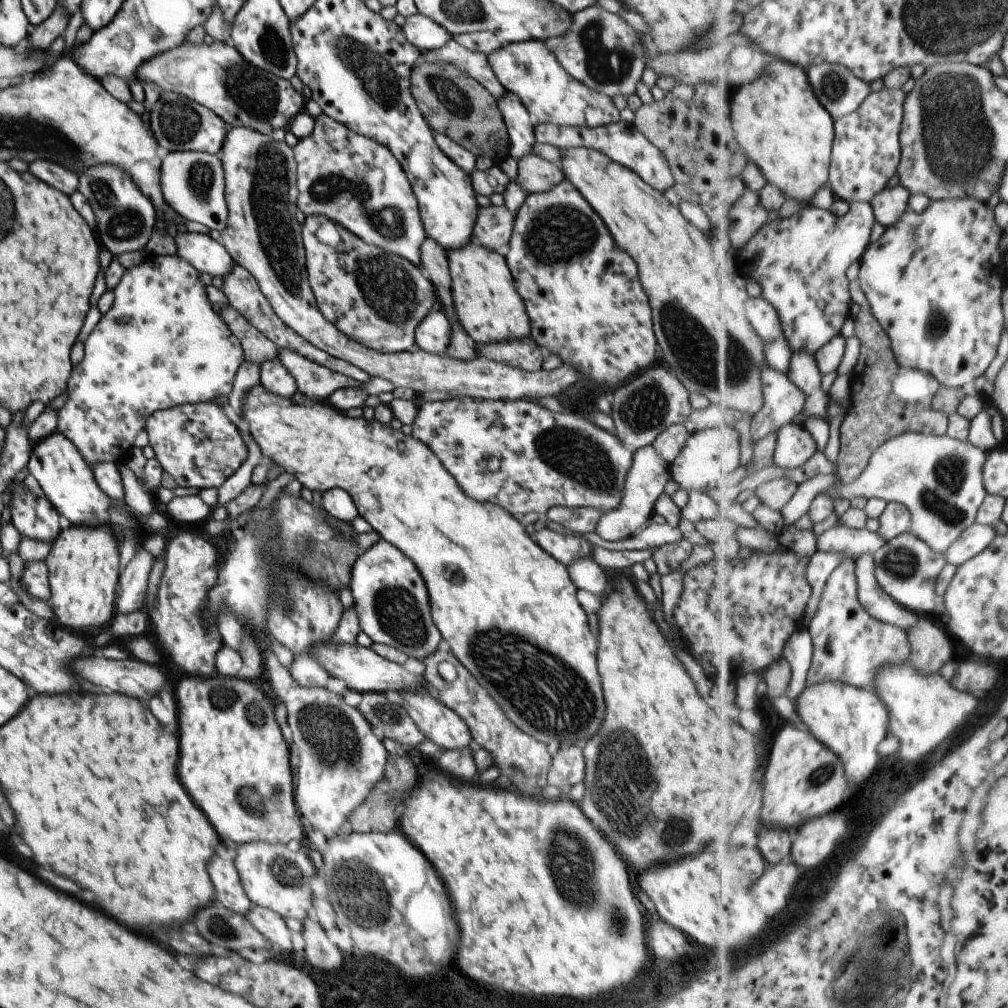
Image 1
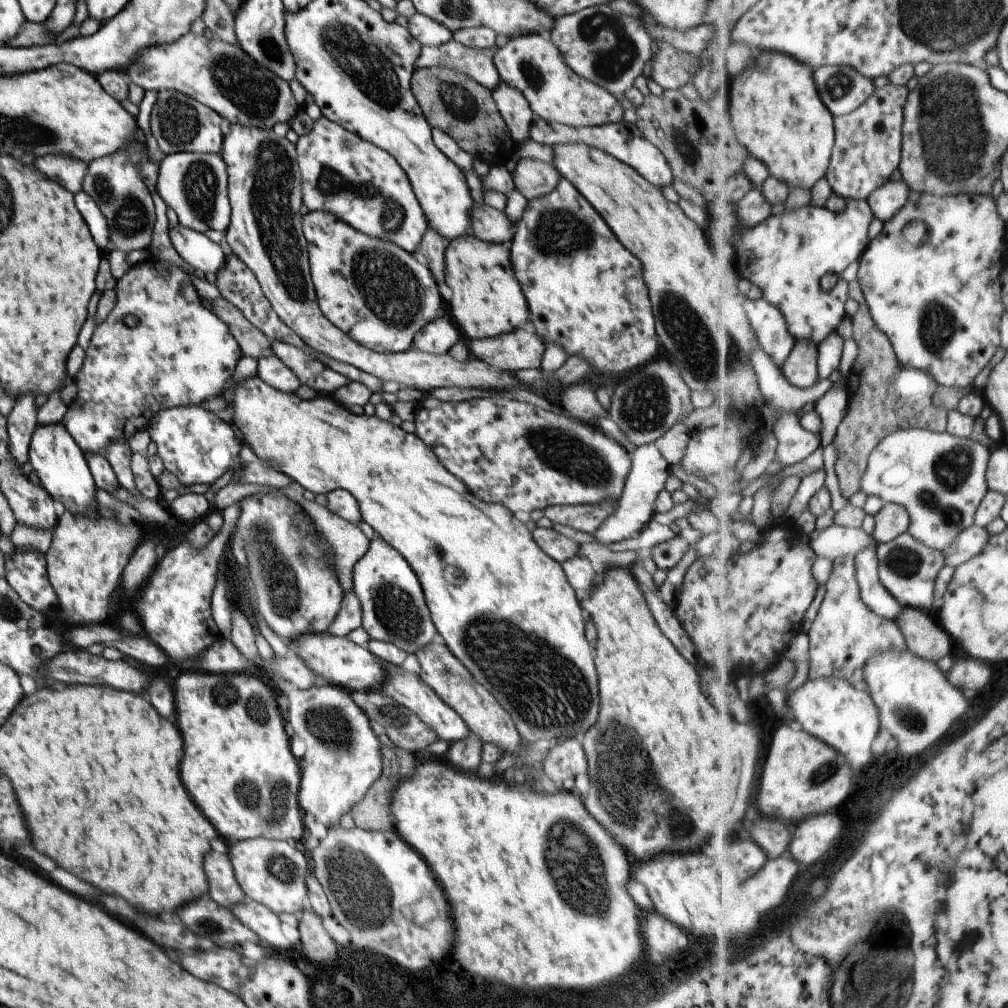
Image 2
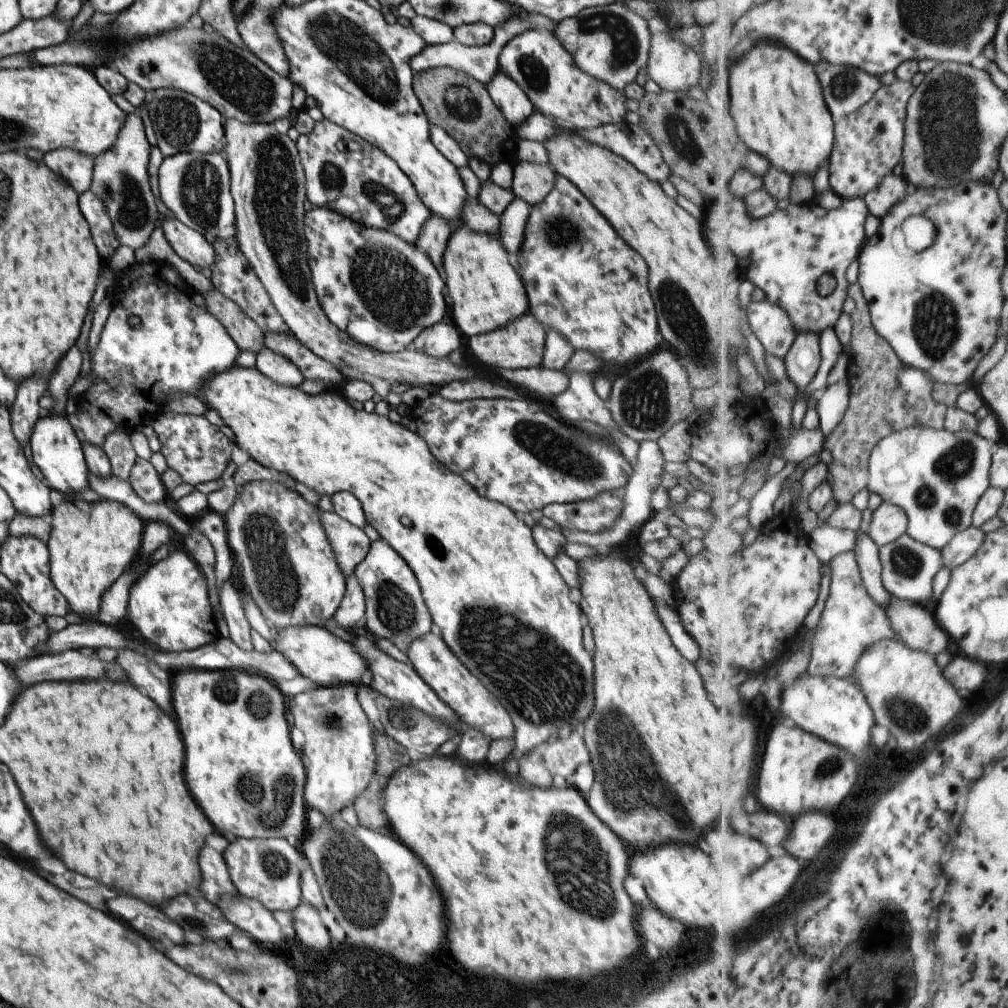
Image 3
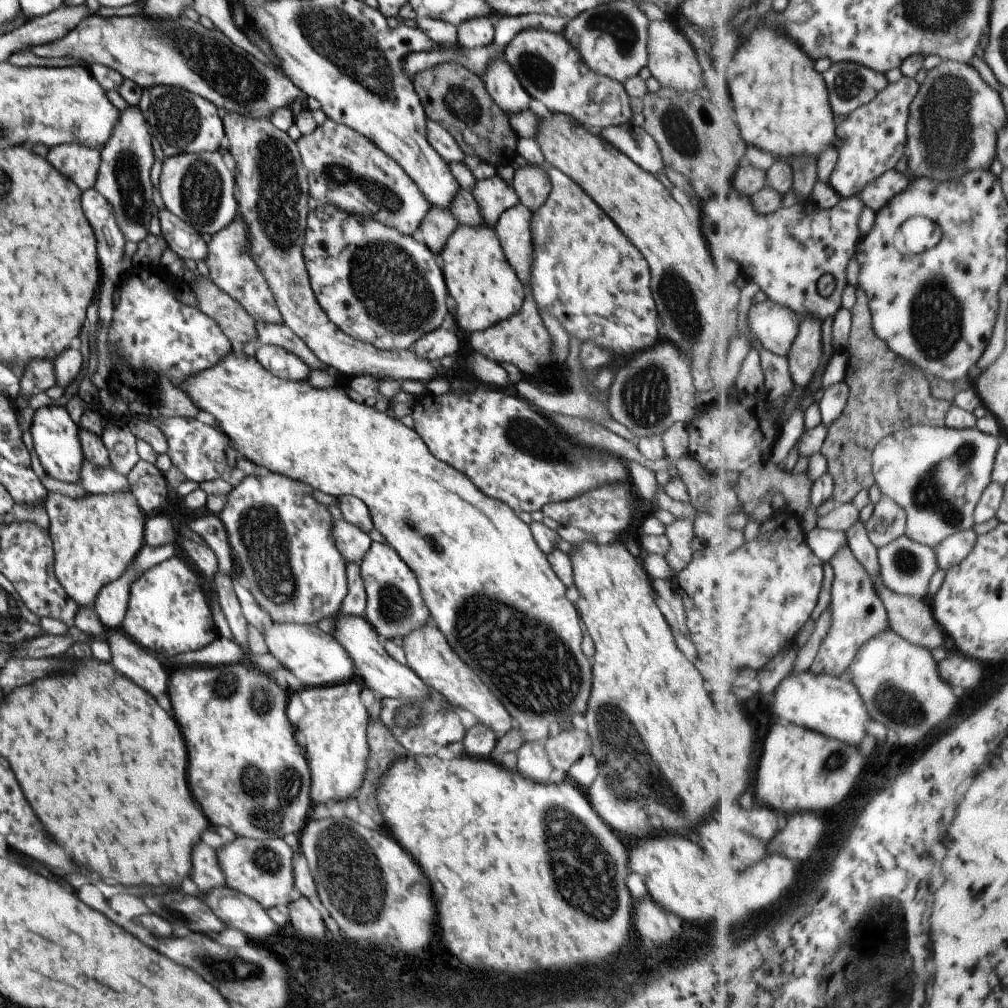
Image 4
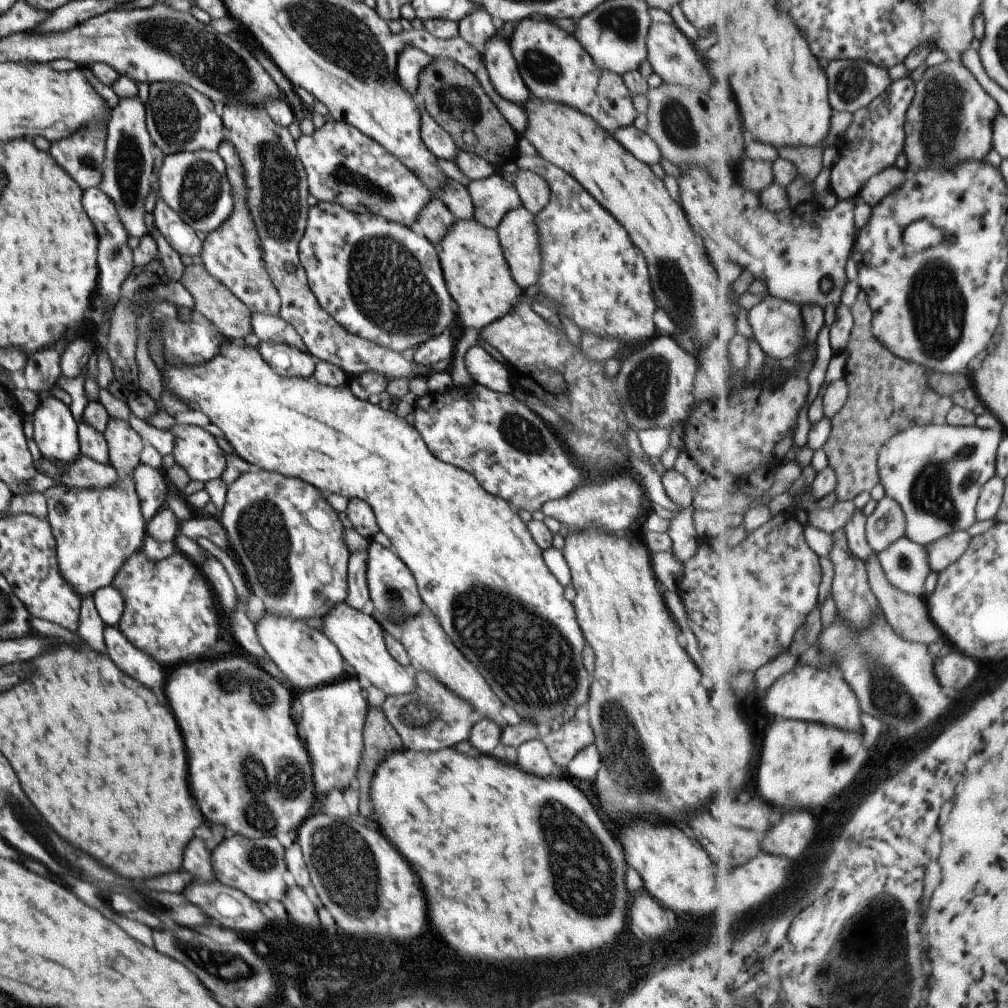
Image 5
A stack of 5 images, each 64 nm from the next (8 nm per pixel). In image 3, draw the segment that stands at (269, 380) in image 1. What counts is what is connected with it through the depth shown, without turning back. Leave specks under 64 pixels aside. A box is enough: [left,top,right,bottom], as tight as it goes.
[255,347,304,387]

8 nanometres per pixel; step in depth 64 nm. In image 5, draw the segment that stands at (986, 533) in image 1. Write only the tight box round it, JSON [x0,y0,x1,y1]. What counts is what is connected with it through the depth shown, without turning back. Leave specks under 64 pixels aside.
[925,531,973,573]

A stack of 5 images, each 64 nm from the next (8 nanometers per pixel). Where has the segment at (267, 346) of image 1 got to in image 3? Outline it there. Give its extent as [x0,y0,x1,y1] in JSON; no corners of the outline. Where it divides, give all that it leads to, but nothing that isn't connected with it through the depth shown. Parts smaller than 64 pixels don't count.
[201,287,264,355]

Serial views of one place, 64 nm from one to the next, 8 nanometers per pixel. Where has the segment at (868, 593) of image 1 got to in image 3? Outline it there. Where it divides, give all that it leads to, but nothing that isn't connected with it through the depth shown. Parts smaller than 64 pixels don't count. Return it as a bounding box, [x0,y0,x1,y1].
[856,531,892,610]

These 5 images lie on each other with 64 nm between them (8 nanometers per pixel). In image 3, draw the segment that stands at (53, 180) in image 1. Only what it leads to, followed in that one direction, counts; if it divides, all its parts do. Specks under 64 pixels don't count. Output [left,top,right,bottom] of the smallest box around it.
[42,148,93,195]

